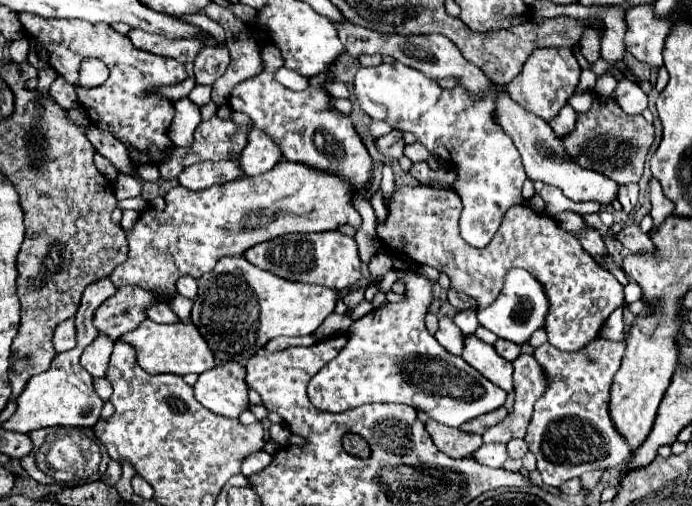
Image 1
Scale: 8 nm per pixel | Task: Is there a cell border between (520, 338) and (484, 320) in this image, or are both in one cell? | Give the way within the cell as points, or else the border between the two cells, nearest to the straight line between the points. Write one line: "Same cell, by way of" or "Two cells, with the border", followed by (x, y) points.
Same cell, by way of (502, 327)

